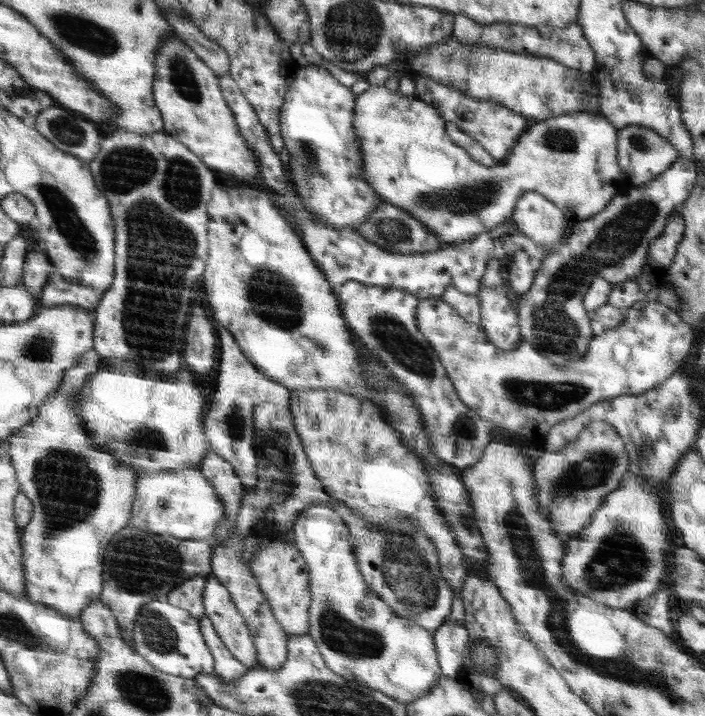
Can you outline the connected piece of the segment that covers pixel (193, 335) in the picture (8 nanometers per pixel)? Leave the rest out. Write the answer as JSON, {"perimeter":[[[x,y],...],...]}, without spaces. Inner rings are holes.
{"perimeter":[[[194,306],[193,318],[190,318],[189,328],[186,330],[186,350],[184,358],[188,369],[198,372],[208,372],[216,364],[218,352],[218,336],[212,320],[208,318],[202,306]]]}

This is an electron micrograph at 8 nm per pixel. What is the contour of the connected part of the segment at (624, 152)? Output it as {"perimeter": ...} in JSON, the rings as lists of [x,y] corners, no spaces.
{"perimeter":[[[626,125],[621,128],[618,131],[617,150],[623,179],[632,187],[642,187],[656,180],[680,159],[678,150],[666,137],[662,137],[650,127],[642,125]]]}

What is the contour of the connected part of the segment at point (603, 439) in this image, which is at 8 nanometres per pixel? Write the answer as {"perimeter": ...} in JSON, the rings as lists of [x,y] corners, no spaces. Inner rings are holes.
{"perimeter":[[[601,420],[592,421],[582,429],[576,441],[566,443],[562,450],[545,451],[534,464],[534,493],[540,513],[544,513],[564,542],[574,540],[592,522],[593,515],[613,490],[618,489],[629,470],[631,458],[624,439],[614,425]]]}

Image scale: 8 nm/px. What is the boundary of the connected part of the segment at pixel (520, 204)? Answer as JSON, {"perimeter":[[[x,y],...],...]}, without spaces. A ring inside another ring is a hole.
{"perimeter":[[[530,191],[517,202],[509,219],[522,230],[526,239],[538,247],[552,249],[563,238],[567,216],[542,194]]]}

